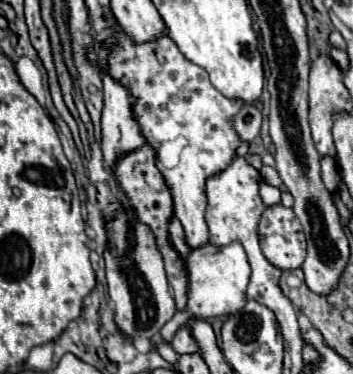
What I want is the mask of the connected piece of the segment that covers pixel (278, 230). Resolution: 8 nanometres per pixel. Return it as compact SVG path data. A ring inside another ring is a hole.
M266 208L258 228L262 254L280 270L296 270L306 258L306 238L292 208Z

